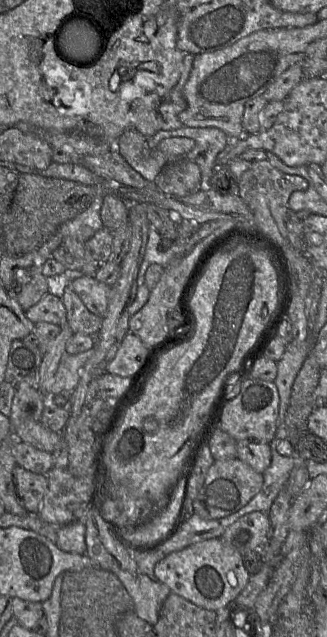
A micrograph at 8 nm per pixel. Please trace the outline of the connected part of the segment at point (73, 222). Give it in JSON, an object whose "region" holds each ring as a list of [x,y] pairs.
{"region":[[[97,195],[94,201],[86,210],[81,212],[79,215],[77,215],[73,219],[68,220],[67,222],[63,223],[59,227],[57,232],[52,237],[50,237],[39,249],[37,249],[37,252],[39,254],[38,262],[40,263],[40,265],[42,266],[45,260],[52,258],[52,252],[61,244],[62,240],[65,237],[71,236],[85,243],[99,229],[101,229],[104,226],[101,216],[100,216],[101,206],[102,206],[102,195]]]}

